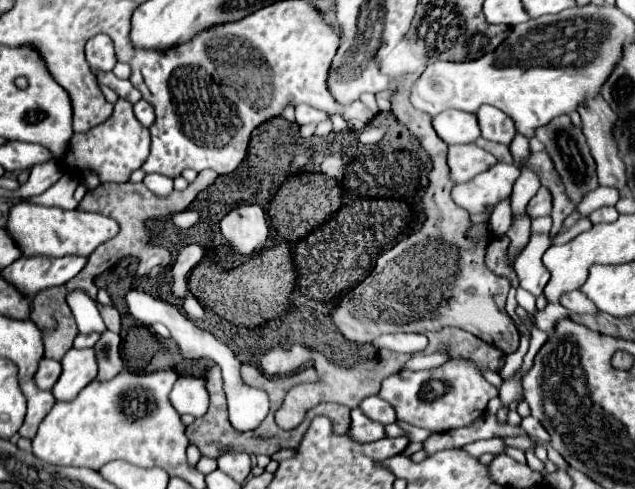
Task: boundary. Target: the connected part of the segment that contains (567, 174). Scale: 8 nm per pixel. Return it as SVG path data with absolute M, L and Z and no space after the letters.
M562 115L562 117L556 117L554 121L550 121L550 125L544 125L542 129L536 129L536 137L540 143L544 143L546 151L550 153L552 161L554 161L554 169L556 173L560 175L562 183L564 183L564 189L566 189L566 197L578 205L586 193L598 189L598 175L596 175L596 163L590 155L590 149L586 145L586 139L580 131L580 127L572 125L570 117L568 115Z

